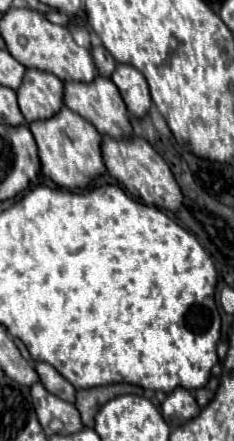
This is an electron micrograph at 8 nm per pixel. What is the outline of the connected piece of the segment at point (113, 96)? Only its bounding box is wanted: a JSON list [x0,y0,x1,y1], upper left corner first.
[64,77,132,139]

